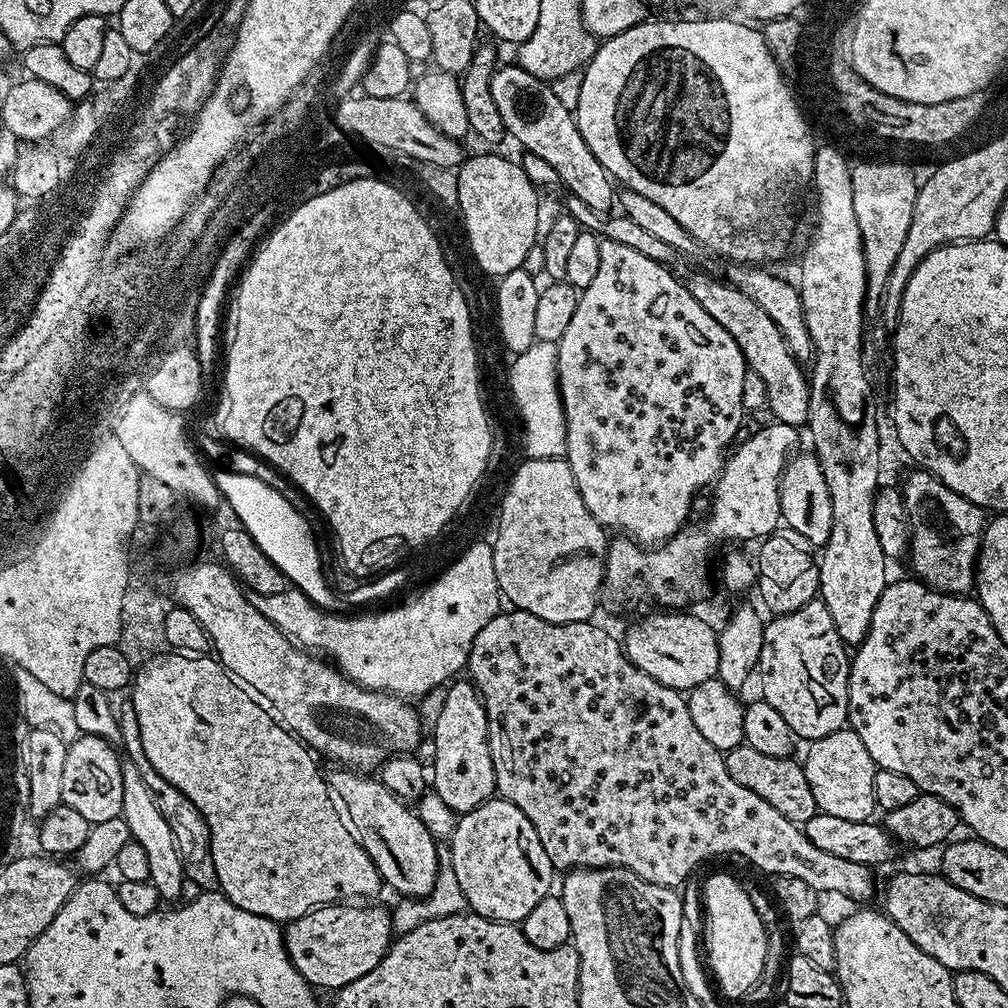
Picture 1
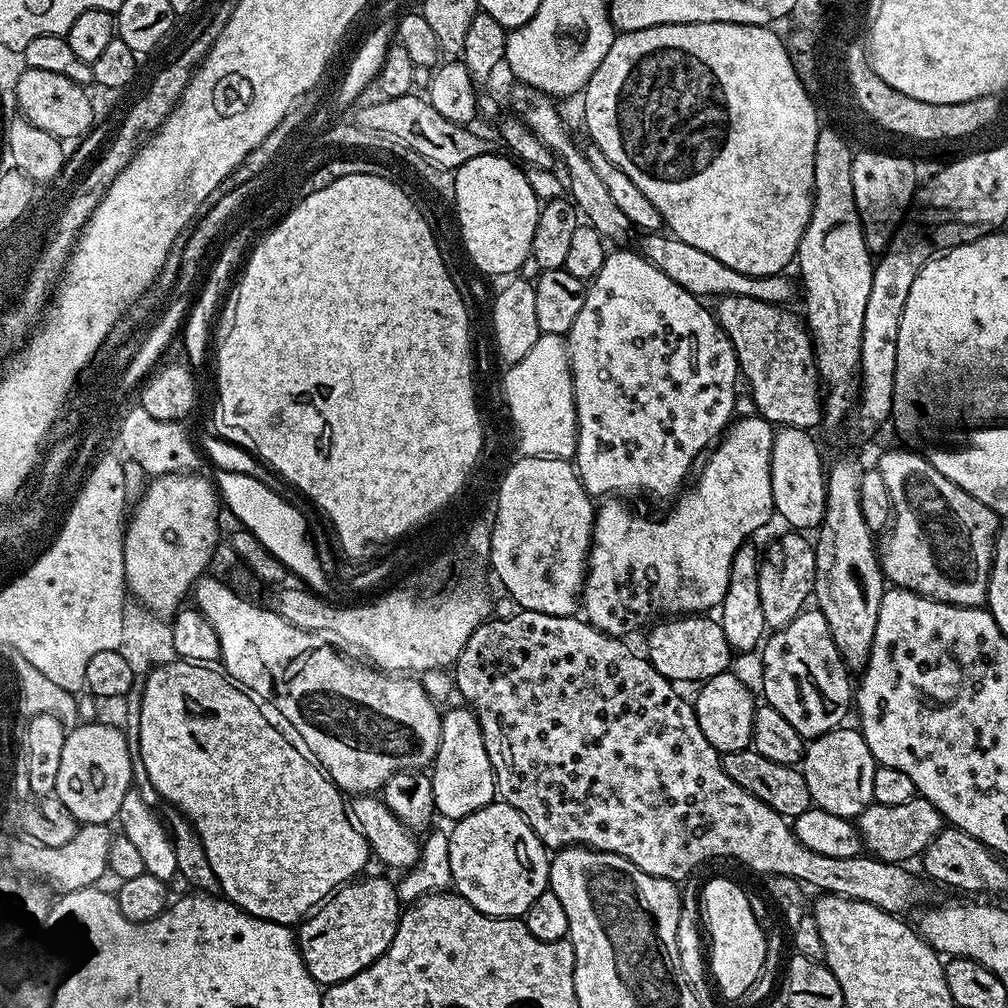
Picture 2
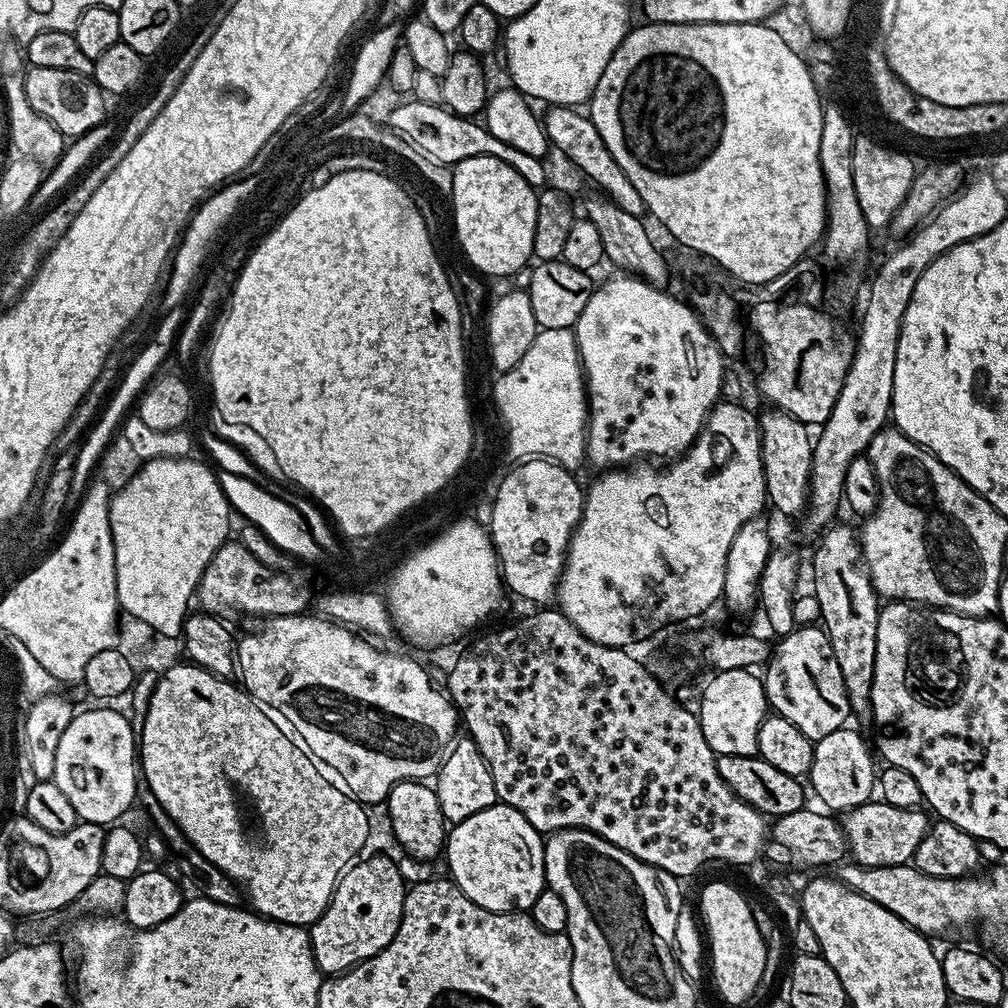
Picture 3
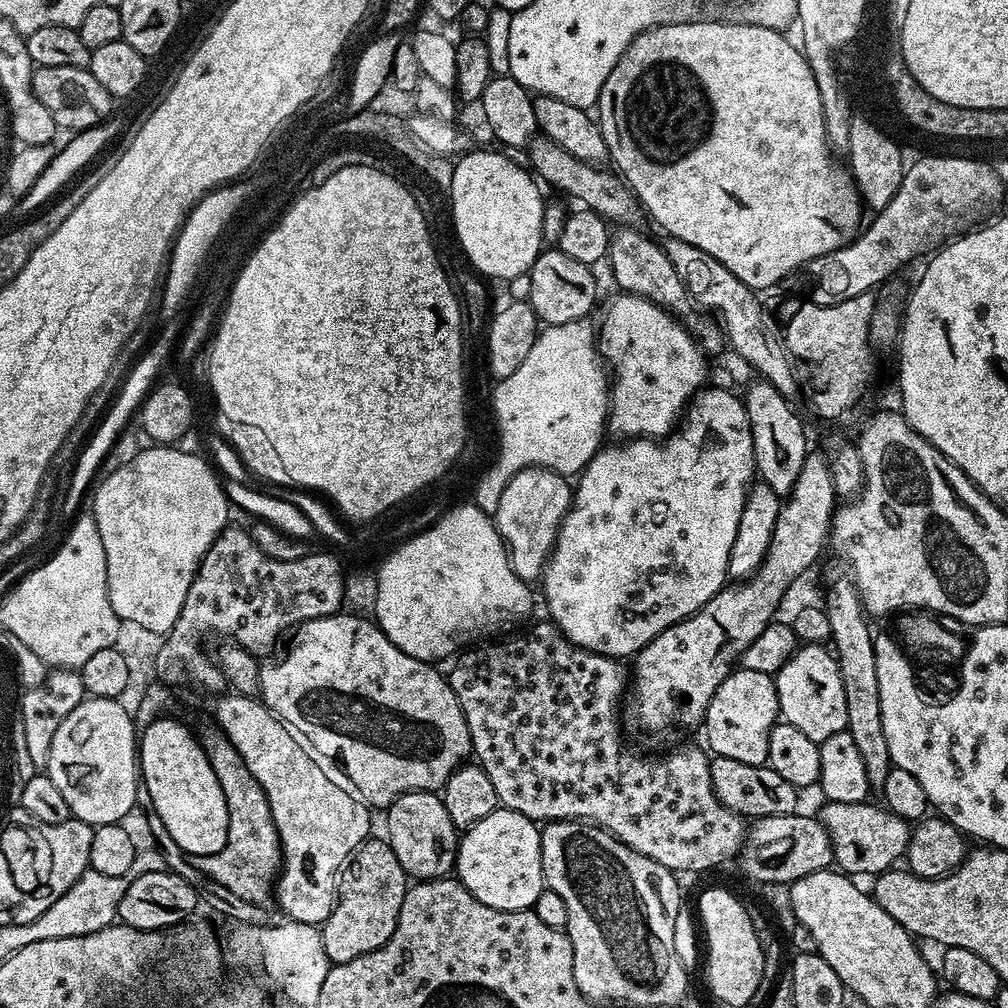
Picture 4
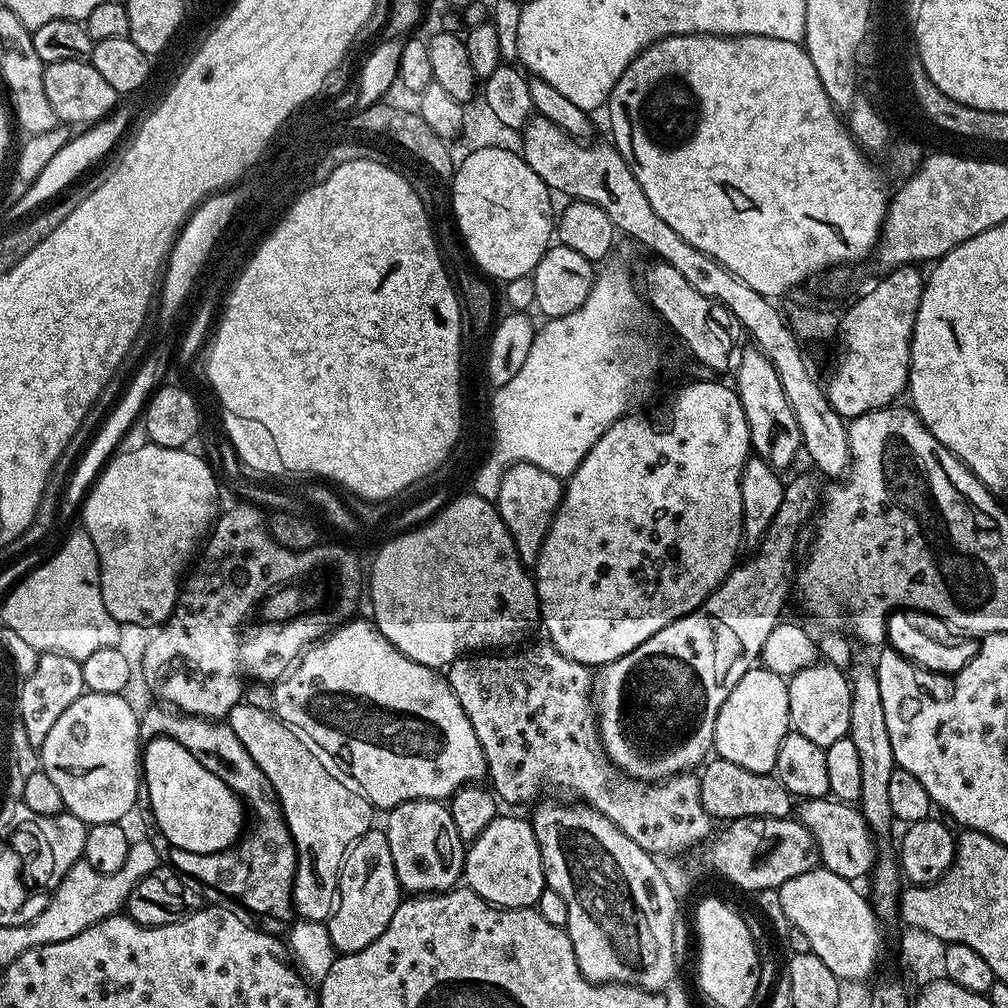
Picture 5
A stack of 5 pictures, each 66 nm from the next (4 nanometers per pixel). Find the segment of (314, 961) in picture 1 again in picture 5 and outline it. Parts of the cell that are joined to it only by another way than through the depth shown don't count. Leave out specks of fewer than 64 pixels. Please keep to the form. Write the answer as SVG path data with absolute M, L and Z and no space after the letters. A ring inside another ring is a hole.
M373 826L352 843L340 868L338 899L326 921L333 948L343 954L370 946L370 942L390 926L390 918L394 918L394 910L398 910L401 899L402 889L394 870L394 858L390 858L388 833L381 829L379 832L379 827Z

